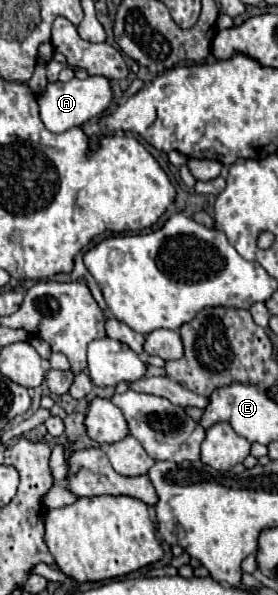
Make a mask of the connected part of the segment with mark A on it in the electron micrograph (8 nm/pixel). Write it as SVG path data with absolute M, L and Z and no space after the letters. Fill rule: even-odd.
M89 76L85 80L73 78L69 82L47 84L47 88L37 94L37 104L39 104L39 112L45 128L55 134L61 134L73 126L81 126L87 120L99 116L111 104L111 98L113 98L113 92L111 92L109 80L103 76Z

